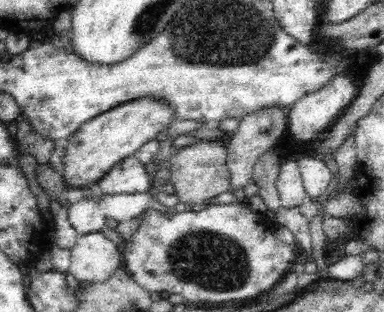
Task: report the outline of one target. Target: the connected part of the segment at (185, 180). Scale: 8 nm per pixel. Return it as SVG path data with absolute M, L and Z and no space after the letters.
M202 139L195 144L178 148L176 153L171 154L169 159L169 181L174 185L174 194L179 197L179 202L182 202L185 206L190 205L191 209L187 210L204 208L203 202L222 194L222 192L231 190L231 173L227 165L227 154L226 145L219 139Z

